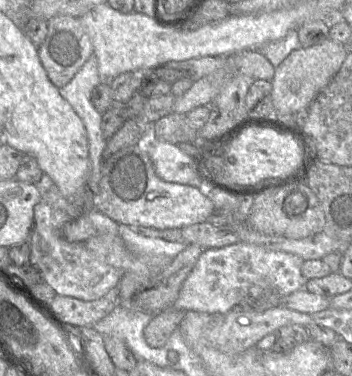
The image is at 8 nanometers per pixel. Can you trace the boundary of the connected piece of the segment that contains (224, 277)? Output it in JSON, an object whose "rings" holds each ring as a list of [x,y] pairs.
{"rings":[[[239,242],[221,248],[204,249],[184,281],[173,307],[206,314],[223,314],[234,308],[265,311],[282,304],[285,297],[304,287],[307,280],[301,273],[304,260],[294,254],[272,251],[258,245]]]}

